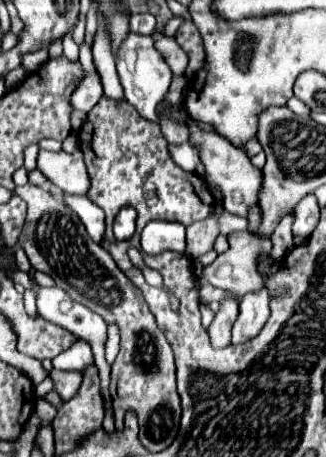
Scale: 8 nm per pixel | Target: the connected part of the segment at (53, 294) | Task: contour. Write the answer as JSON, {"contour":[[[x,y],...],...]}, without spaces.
{"contour":[[[41,287],[41,289],[39,289],[39,295],[37,295],[37,309],[39,309],[39,313],[41,313],[47,321],[51,321],[51,323],[55,323],[55,325],[59,325],[59,327],[71,331],[71,333],[77,335],[79,339],[87,339],[87,343],[89,343],[91,349],[93,349],[95,365],[98,368],[101,395],[105,402],[110,404],[109,384],[111,367],[107,363],[105,355],[103,355],[103,353],[105,353],[105,339],[107,339],[107,323],[103,321],[103,317],[97,315],[95,311],[83,307],[81,303],[75,303],[75,301],[73,301],[63,289],[59,289],[59,287],[49,287],[49,289]]]}

